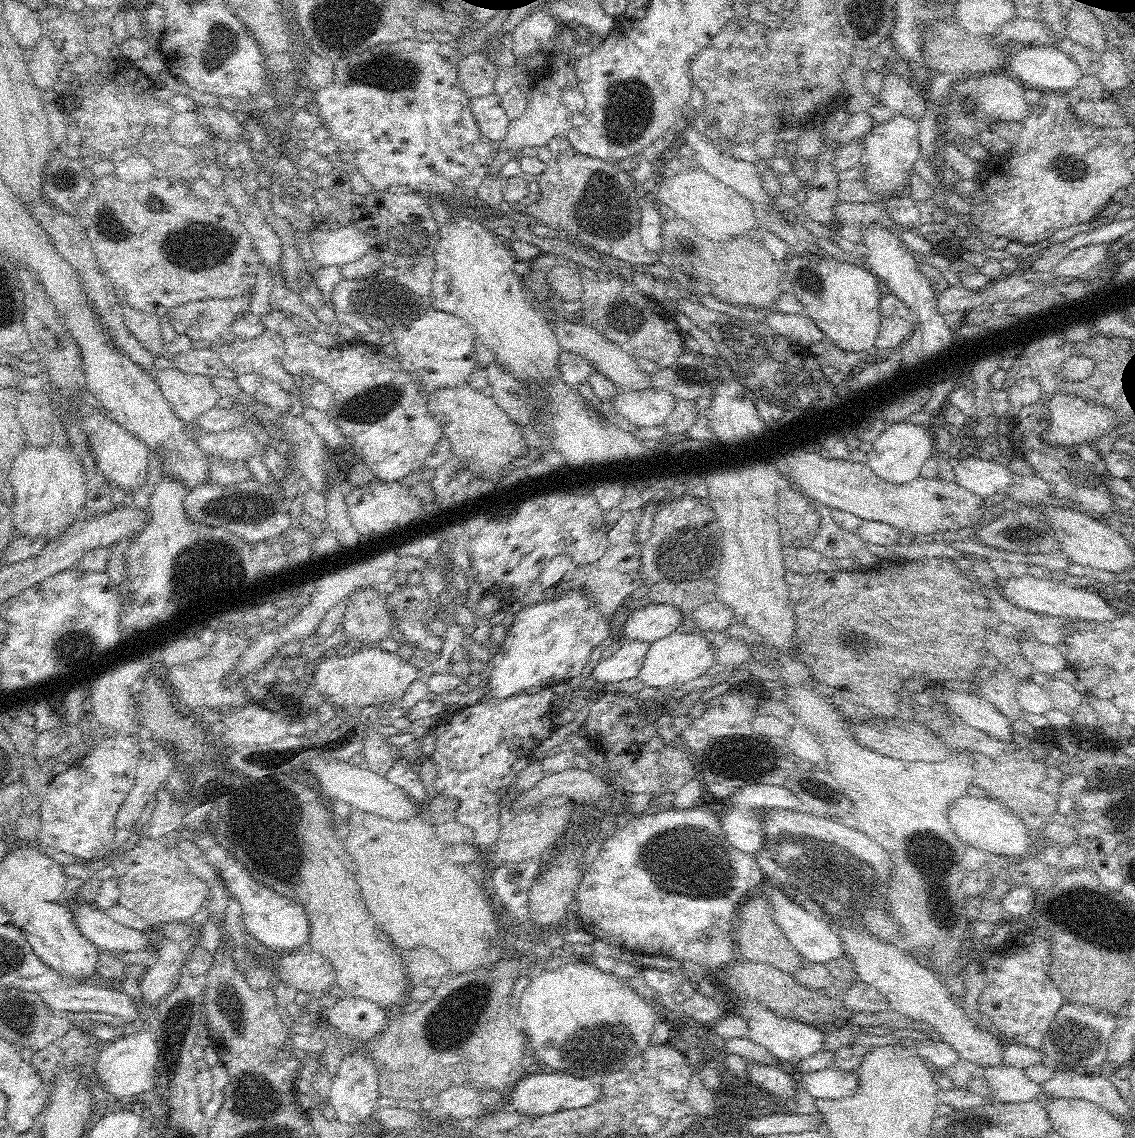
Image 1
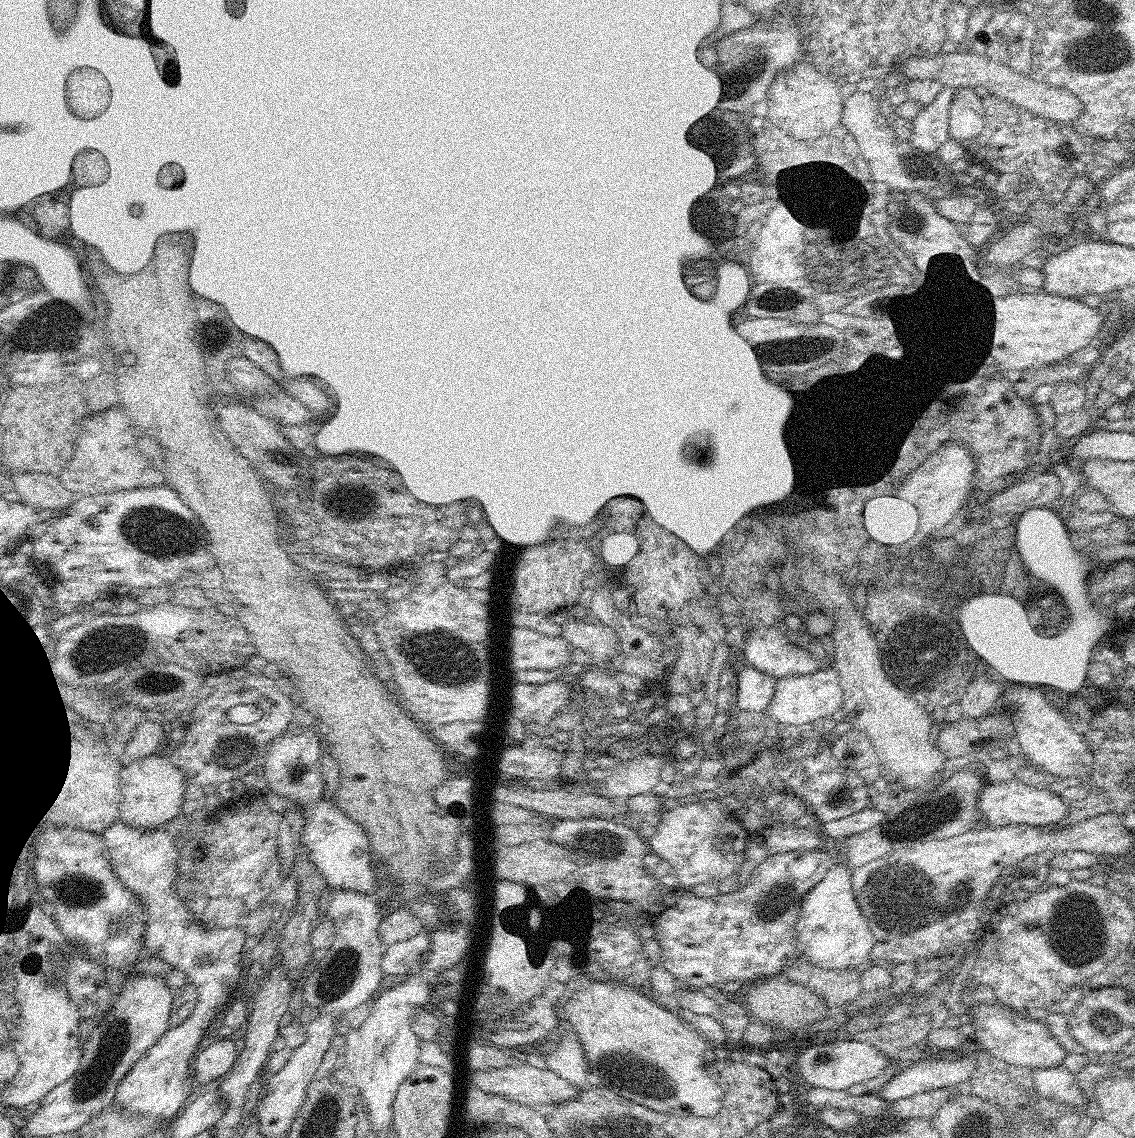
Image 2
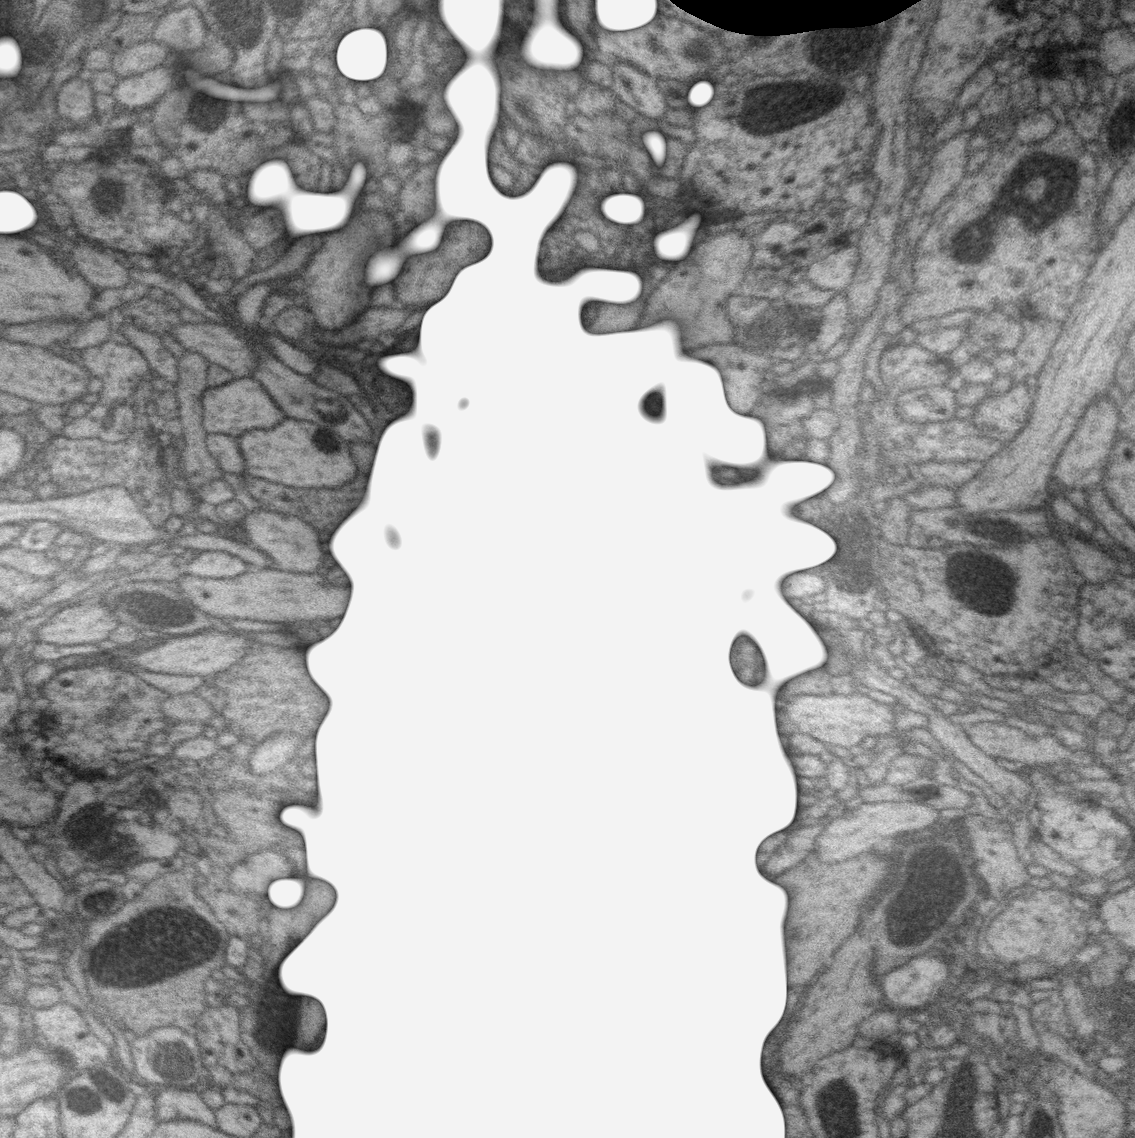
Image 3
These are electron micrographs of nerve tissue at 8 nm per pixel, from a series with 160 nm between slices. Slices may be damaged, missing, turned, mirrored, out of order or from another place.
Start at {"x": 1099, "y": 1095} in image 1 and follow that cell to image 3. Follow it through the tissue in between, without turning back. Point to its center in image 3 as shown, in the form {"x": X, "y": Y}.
{"x": 188, "y": 1105}

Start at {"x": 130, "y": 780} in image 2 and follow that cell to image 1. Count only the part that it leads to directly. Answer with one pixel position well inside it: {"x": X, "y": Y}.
{"x": 30, "y": 880}

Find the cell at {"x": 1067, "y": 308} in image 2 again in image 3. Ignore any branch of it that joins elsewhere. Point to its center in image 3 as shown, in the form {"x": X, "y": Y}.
{"x": 297, "y": 455}

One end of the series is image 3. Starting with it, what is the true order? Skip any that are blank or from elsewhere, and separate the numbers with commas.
3, 1, 2

